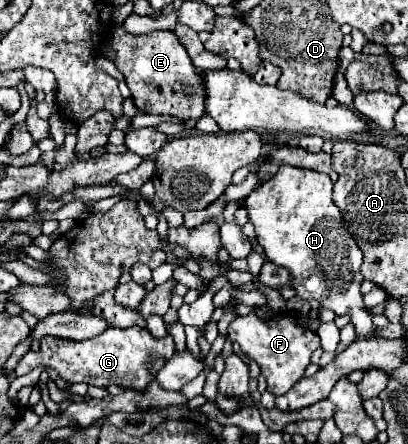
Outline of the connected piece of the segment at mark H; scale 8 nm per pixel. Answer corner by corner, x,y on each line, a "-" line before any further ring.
283,165
267,183
251,191
245,199
245,209
267,261
289,271
289,287
295,295
305,301
317,299
323,307
335,311
335,315
351,313
357,337
369,339
373,323
363,307
363,295
359,291
363,283
359,273
363,255
355,239
349,235
331,193
333,181
329,175

